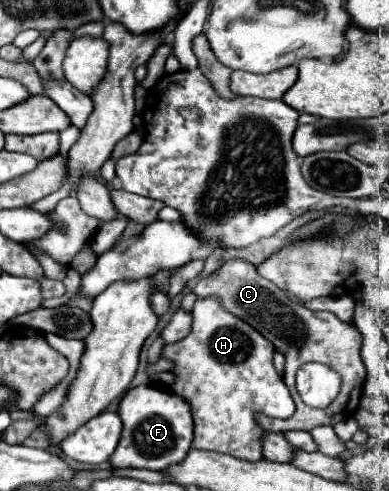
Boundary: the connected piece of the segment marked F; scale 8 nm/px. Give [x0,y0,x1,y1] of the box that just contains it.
[109,385,193,471]

